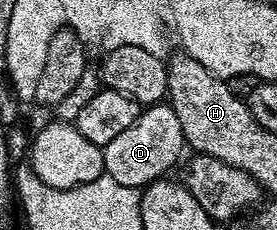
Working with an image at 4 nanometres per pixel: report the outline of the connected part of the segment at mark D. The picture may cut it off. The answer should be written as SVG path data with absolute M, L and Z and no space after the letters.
M167 102L150 104L123 130L123 134L111 138L103 146L104 173L115 178L120 185L144 189L145 185L154 180L162 179L177 164L181 151L186 151L187 145L183 126L179 126L179 118L175 118L175 110Z

